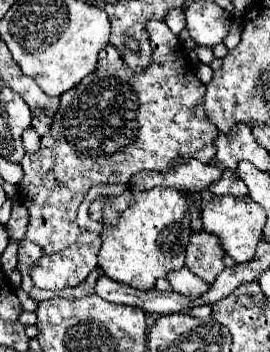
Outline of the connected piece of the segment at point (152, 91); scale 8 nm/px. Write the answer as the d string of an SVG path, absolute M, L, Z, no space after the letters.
M149 22L147 26L151 48L153 48L153 64L143 70L141 74L135 74L123 60L121 54L107 44L99 52L99 66L93 74L89 74L81 84L77 84L73 90L65 92L61 96L59 110L53 118L49 134L41 136L41 146L35 154L25 152L21 166L25 170L23 180L19 182L19 192L23 206L29 210L29 226L19 242L17 252L17 270L21 272L21 288L35 300L50 298L50 291L42 291L33 286L30 276L30 268L37 258L43 256L43 252L57 252L67 246L71 246L77 236L81 234L77 226L77 208L83 202L83 196L89 192L91 186L101 182L113 182L113 184L127 184L131 176L135 176L141 170L149 172L165 172L173 160L181 156L197 158L201 162L211 162L215 156L215 138L219 134L217 126L209 122L205 110L203 110L203 96L205 96L205 84L193 74L193 82L189 82L189 68L185 60L185 50L181 40L167 28L165 22Z

